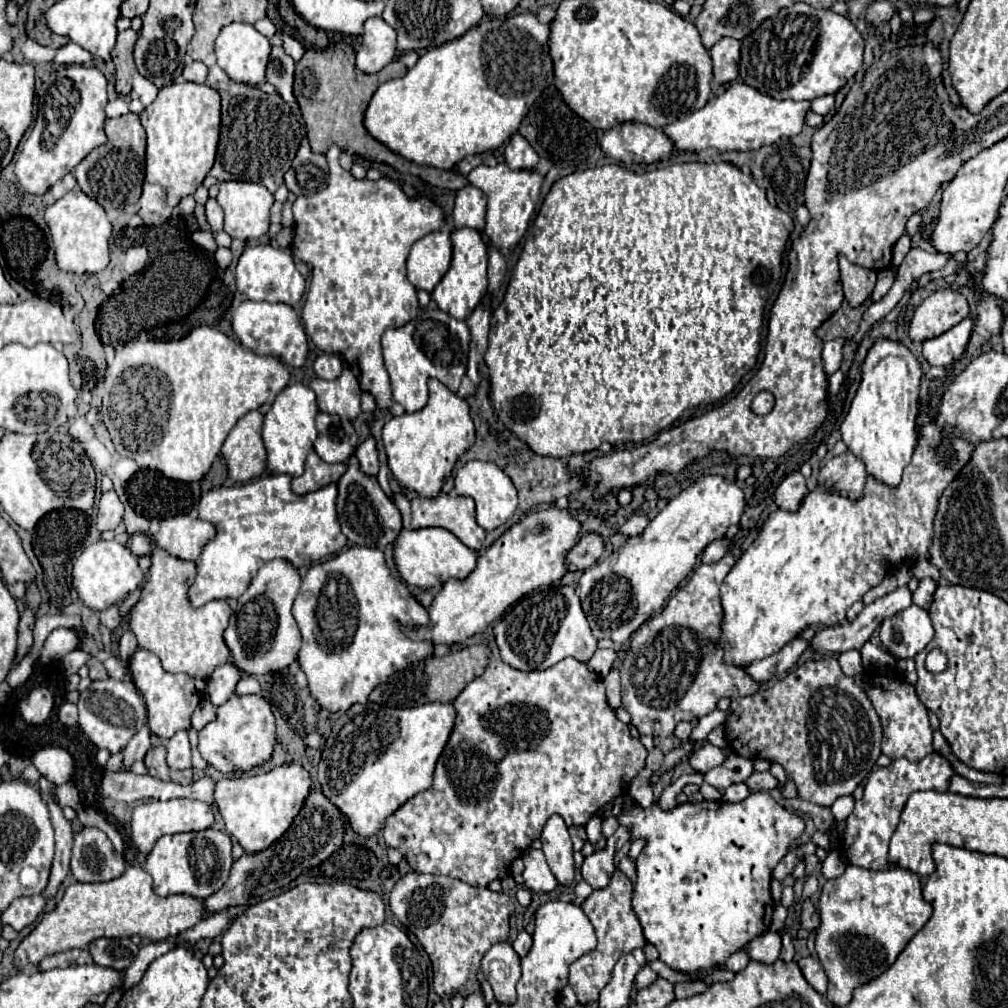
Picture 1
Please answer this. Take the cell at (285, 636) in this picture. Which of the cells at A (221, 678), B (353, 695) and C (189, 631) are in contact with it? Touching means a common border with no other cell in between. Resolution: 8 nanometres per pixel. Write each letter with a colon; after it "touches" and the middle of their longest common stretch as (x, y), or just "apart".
A: touches (236, 667)
B: touches (295, 621)
C: touches (223, 637)

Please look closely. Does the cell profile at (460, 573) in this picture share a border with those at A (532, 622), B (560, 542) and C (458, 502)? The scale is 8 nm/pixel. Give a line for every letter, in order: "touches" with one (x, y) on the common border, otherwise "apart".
A: apart
B: touches (468, 574)
C: touches (448, 531)

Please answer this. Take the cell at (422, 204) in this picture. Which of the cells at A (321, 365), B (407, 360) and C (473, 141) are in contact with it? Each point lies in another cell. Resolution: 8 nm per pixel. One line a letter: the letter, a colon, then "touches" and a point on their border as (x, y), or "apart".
A: touches (333, 354)
B: touches (382, 356)
C: apart

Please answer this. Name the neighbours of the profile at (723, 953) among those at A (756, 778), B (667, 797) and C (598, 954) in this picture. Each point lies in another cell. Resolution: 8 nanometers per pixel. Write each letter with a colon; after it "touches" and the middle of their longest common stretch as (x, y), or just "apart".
A: touches (758, 791)
B: touches (663, 809)
C: touches (636, 915)

